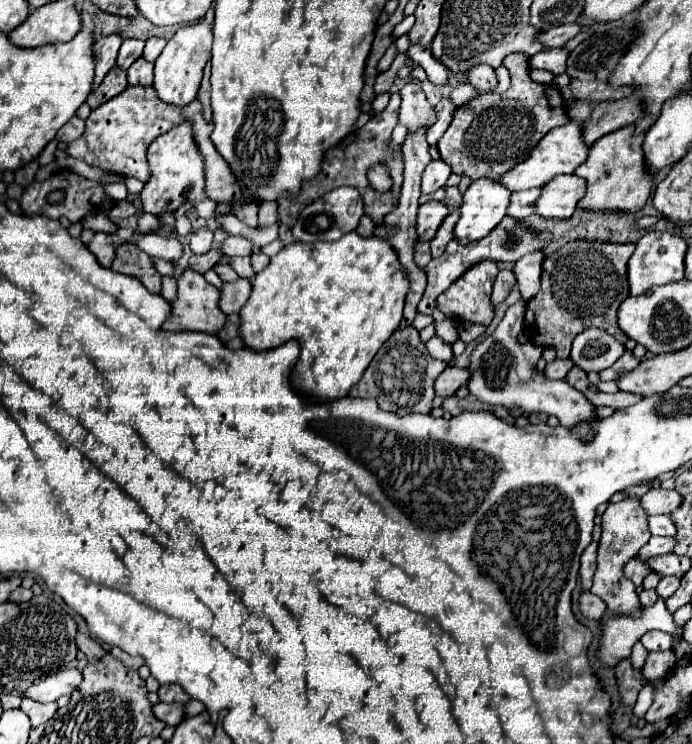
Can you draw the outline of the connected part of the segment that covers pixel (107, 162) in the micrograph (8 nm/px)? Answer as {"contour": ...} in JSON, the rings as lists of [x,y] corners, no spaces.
{"contour":[[[143,86],[127,88],[119,98],[113,98],[111,102],[105,102],[97,110],[91,112],[91,116],[85,120],[85,132],[81,138],[67,144],[65,152],[77,160],[87,162],[89,166],[99,166],[105,172],[119,174],[119,176],[133,176],[137,180],[149,180],[149,164],[147,164],[147,148],[149,142],[153,142],[159,134],[171,130],[173,126],[191,120],[195,138],[199,144],[201,154],[205,156],[207,166],[207,196],[215,202],[227,202],[227,198],[235,198],[235,190],[239,190],[237,178],[231,172],[231,166],[223,160],[223,156],[215,150],[209,134],[213,130],[211,124],[203,120],[201,114],[201,102],[191,102],[191,106],[177,108],[177,106],[165,106],[165,102],[159,102],[155,98],[155,90],[149,86],[143,90]]]}

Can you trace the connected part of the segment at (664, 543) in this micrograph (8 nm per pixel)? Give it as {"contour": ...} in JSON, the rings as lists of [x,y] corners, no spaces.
{"contour":[[[651,536],[649,542],[639,550],[637,558],[639,560],[651,560],[657,556],[663,556],[667,552],[671,552],[671,546],[675,546],[675,538],[659,538],[659,536]]]}

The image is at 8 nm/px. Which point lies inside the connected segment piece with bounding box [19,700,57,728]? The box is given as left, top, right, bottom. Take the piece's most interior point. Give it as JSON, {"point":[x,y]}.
{"point":[38,713]}

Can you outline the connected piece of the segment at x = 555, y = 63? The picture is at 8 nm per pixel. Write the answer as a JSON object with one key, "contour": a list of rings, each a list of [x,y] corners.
{"contour":[[[553,48],[553,50],[545,50],[539,52],[535,56],[529,58],[529,68],[541,68],[551,72],[553,76],[559,76],[565,72],[565,60],[567,60],[567,50],[563,48]]]}

